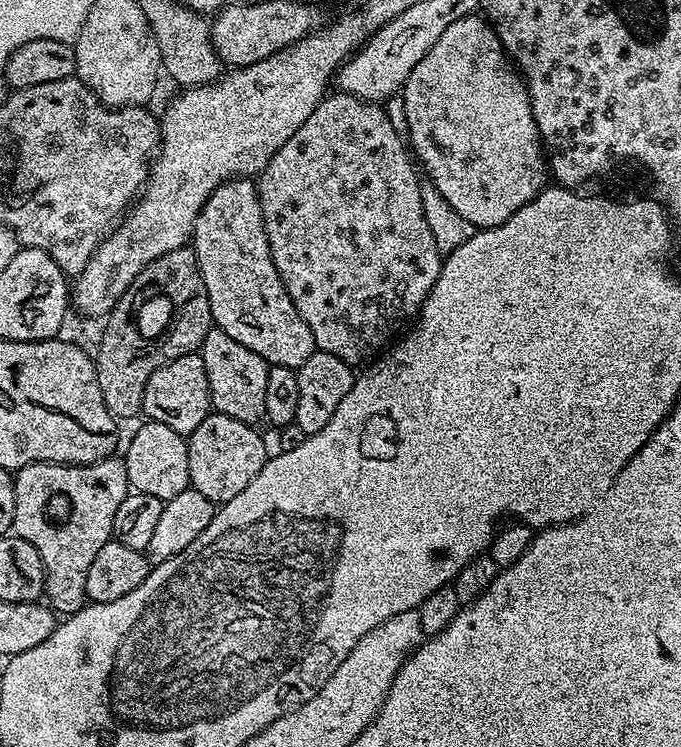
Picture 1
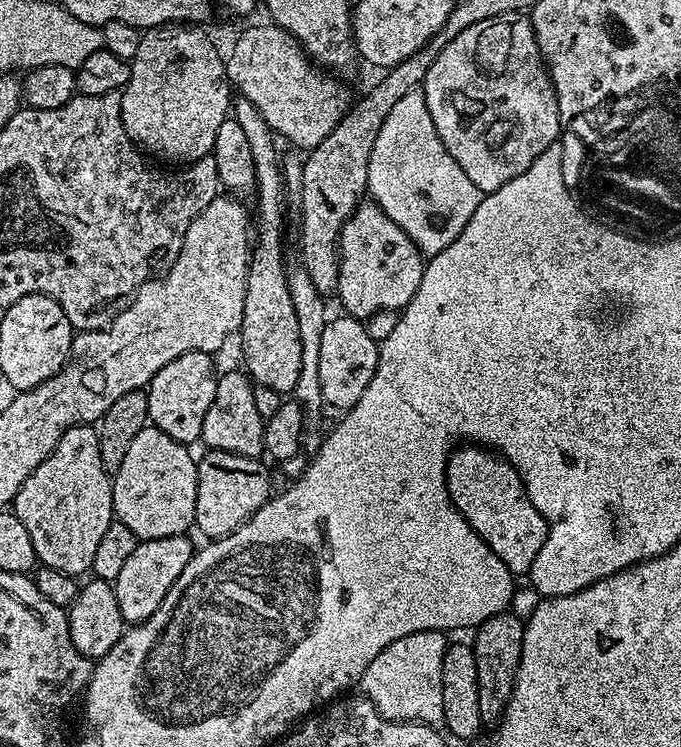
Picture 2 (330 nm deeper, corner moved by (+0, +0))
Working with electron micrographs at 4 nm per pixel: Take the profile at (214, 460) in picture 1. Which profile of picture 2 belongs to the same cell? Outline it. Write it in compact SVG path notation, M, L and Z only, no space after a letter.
M217 448L205 451L204 457L196 460L196 522L204 538L219 538L228 536L239 526L245 524L260 507L273 495L272 476L263 463L263 459L254 456L243 456L233 452L223 452Z

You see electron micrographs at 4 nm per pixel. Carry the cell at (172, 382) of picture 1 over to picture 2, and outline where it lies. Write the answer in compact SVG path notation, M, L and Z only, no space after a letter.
M187 352L174 362L166 362L148 384L148 418L151 427L170 434L180 444L192 446L202 434L202 422L206 422L206 410L214 402L214 390L218 379L216 364L207 352Z

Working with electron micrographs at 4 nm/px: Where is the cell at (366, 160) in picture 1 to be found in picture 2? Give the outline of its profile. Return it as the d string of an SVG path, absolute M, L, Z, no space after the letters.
M361 202L356 205L351 218L344 223L340 231L340 269L335 295L340 296L340 304L347 315L357 320L367 321L367 316L376 316L379 312L403 310L414 298L422 282L426 257L420 253L418 246L380 209L377 204Z

